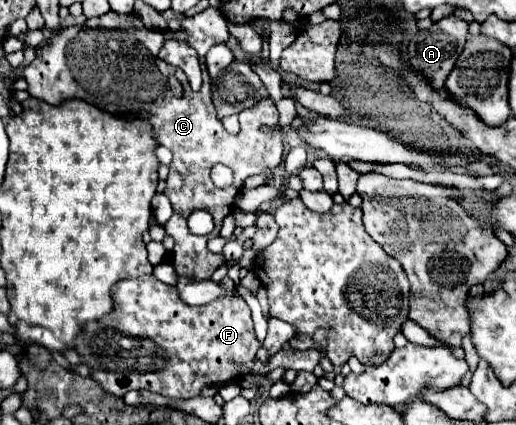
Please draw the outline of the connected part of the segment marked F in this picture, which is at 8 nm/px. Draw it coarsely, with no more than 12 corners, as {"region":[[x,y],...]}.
{"region":[[113,286],[75,350],[103,390],[189,400],[257,370],[241,298]]}

